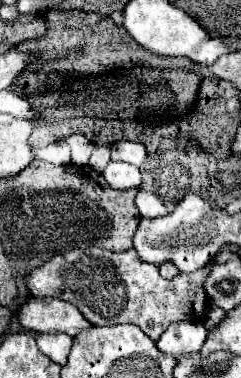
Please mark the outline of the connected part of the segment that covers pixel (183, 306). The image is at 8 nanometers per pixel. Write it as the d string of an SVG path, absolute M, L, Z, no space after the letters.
M96 246L84 248L84 250L76 248L76 250L70 250L64 254L56 254L46 264L34 268L34 272L30 272L30 276L26 276L26 288L36 298L54 296L54 298L60 298L60 300L74 304L82 312L82 316L94 326L112 326L112 324L128 324L130 322L130 324L136 324L152 340L158 340L162 336L162 332L172 322L186 320L186 322L202 324L202 320L206 318L206 306L208 306L204 282L206 282L206 276L210 274L212 264L214 264L214 260L210 260L198 272L190 272L190 274L180 272L172 280L166 280L160 276L160 272L154 264L142 262L134 250L110 252L110 250L102 250Z

